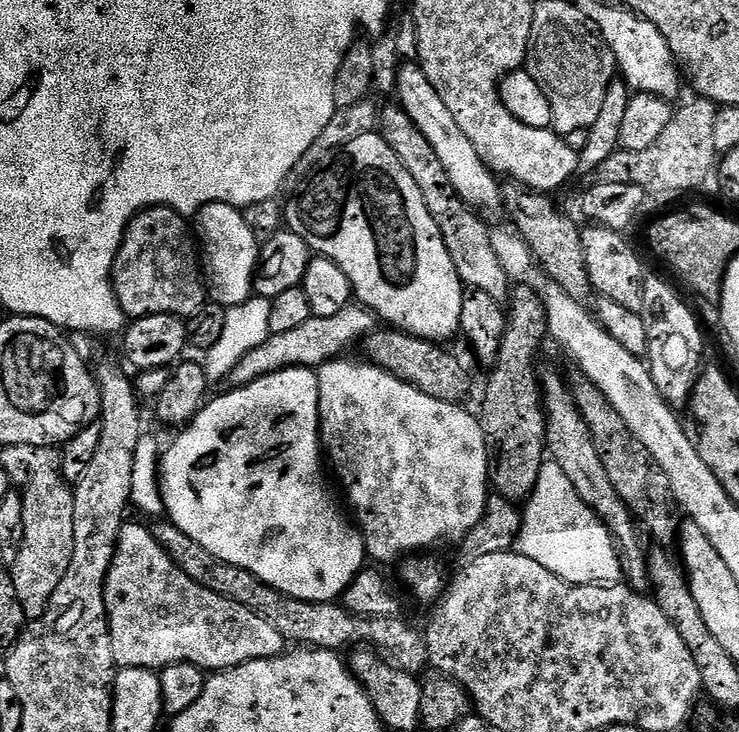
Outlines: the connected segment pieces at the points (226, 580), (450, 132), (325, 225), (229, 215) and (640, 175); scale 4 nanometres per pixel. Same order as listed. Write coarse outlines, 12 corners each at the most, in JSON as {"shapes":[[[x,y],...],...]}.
{"shapes":[[[171,522],[152,537],[198,586],[266,618],[285,642],[367,646],[391,668],[429,667],[423,631],[354,616],[230,566]],[[419,63],[394,96],[465,204],[501,211],[501,181]],[[379,131],[283,205],[385,325],[460,332],[466,295]],[[243,211],[195,213],[208,300],[226,310],[253,295],[260,245]],[[692,98],[646,150],[618,150],[595,183],[690,191],[717,167],[717,105]]]}

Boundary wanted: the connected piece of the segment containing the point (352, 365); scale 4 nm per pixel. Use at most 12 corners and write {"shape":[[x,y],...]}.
{"shape":[[318,369],[320,443],[380,564],[460,542],[480,421],[386,370]]}

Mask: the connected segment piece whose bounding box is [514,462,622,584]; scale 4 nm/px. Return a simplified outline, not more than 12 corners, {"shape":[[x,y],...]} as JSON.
{"shape":[[546,462],[515,551],[568,584],[615,584],[620,553]]}

